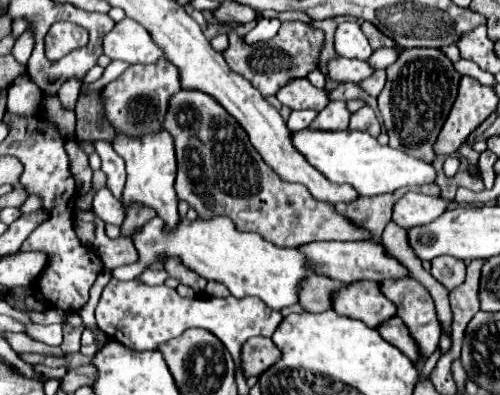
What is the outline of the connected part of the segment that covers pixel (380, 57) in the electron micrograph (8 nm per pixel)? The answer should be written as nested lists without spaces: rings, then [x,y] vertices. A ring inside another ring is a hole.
[[[380,49],[380,51],[374,51],[372,57],[368,59],[370,63],[374,63],[376,67],[382,67],[386,69],[390,63],[394,63],[398,59],[398,49]]]

